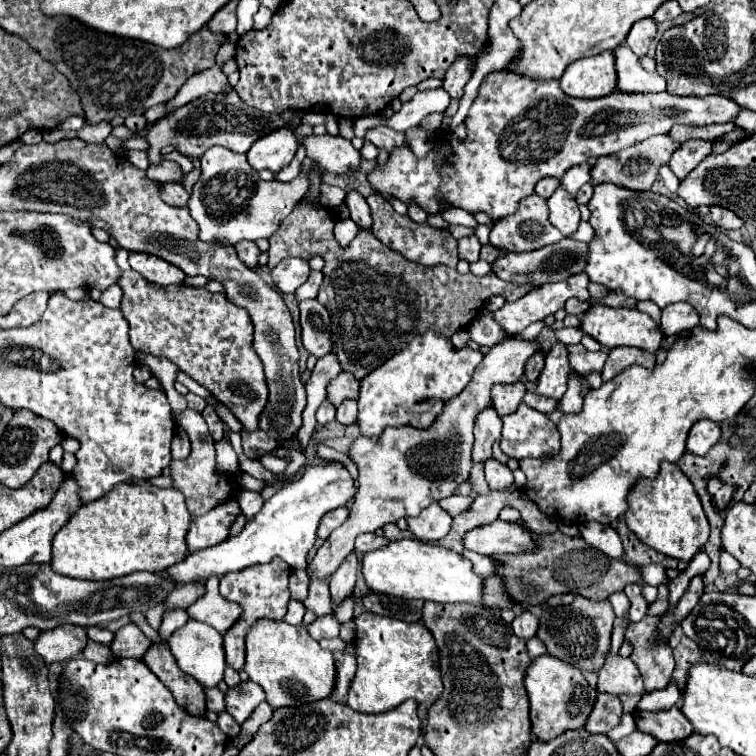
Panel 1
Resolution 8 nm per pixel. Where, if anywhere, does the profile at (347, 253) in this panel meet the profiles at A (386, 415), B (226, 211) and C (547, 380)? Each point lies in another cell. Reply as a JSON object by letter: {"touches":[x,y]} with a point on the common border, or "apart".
{"A":{"touches":[405,347]},"B":{"touches":[283,220]},"C":"apart"}

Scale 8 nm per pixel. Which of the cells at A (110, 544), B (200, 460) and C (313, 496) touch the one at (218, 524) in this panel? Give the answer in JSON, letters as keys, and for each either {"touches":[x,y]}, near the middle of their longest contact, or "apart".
{"A":{"touches":[185,536]},"B":{"touches":[215,507]},"C":{"touches":[209,547]}}

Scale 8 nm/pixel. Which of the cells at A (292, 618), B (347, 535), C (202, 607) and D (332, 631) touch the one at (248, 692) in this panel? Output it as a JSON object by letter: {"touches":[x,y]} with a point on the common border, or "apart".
{"A":"apart","B":"apart","C":"apart","D":"apart"}

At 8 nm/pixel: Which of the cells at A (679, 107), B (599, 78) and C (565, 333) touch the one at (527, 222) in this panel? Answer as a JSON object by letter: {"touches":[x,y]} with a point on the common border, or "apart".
{"A":{"touches":[516,209]},"B":"apart","C":"apart"}

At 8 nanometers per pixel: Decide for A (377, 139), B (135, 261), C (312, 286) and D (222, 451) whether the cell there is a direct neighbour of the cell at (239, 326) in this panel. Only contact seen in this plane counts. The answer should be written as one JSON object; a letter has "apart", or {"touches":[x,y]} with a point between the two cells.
{"A":"apart","B":{"touches":[151,281]},"C":"apart","D":"apart"}

